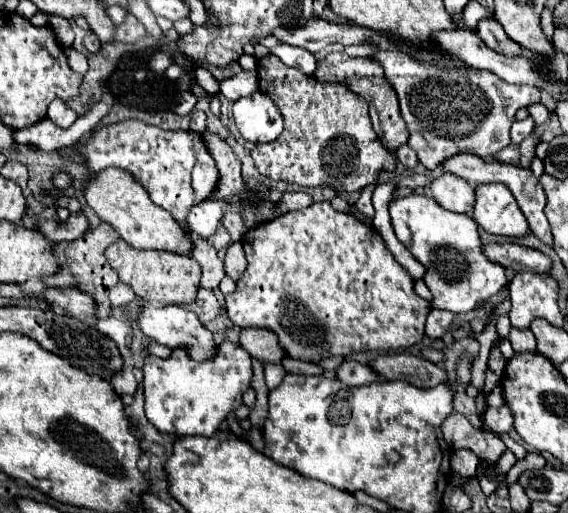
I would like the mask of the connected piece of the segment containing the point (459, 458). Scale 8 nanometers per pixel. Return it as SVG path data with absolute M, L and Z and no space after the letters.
M457 449L451 455L451 469L460 473L461 476L474 477L478 463L478 456L469 449Z

